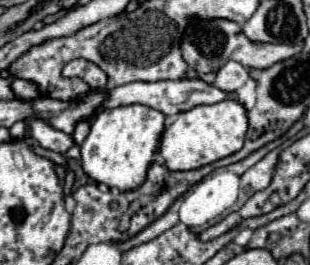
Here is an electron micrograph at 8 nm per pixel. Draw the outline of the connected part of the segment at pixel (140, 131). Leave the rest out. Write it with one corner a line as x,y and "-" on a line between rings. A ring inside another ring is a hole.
121,105
103,109
91,121
91,131
81,145
81,167
97,183
115,187
119,191
137,189
153,161
159,137
163,133
165,115
145,105

